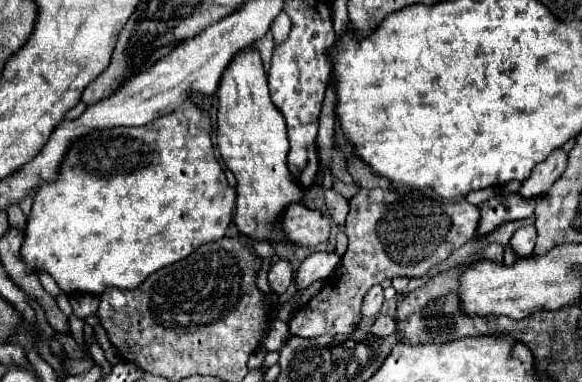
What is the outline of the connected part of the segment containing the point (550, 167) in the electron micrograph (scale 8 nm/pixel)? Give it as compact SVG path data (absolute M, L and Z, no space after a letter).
M556 149L552 151L542 163L538 163L534 169L532 169L532 175L528 179L522 181L522 189L520 189L520 195L524 199L534 199L536 195L542 195L546 193L554 181L564 173L566 169L566 153L562 149Z

